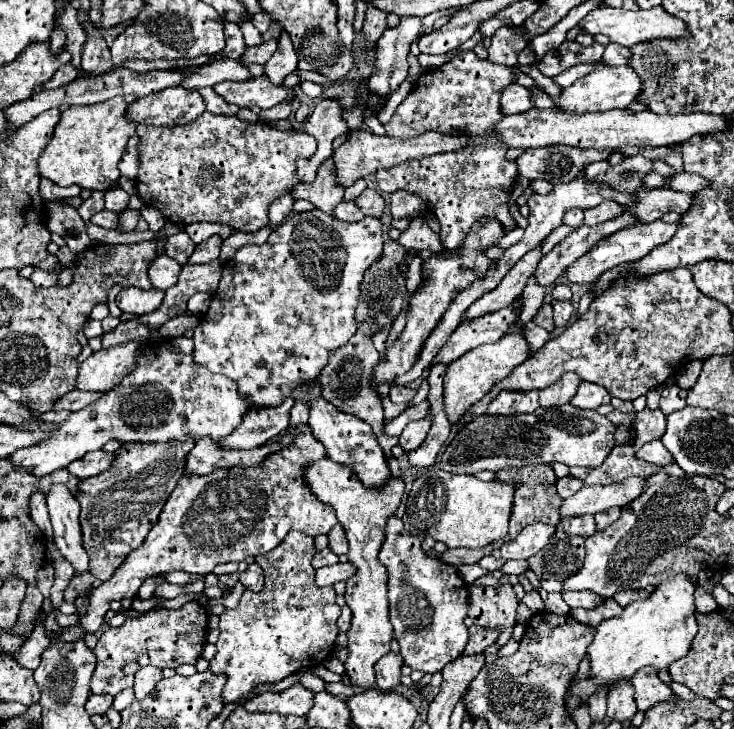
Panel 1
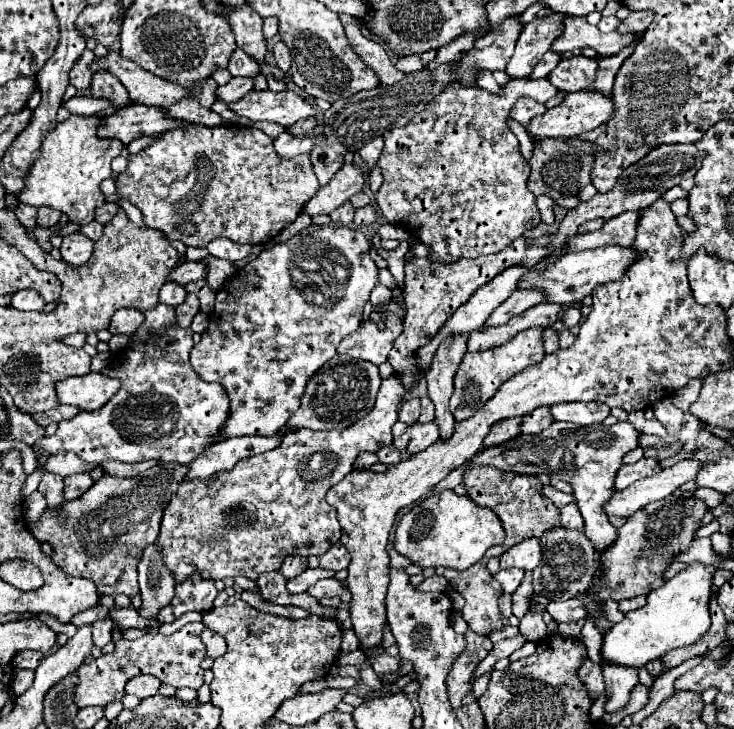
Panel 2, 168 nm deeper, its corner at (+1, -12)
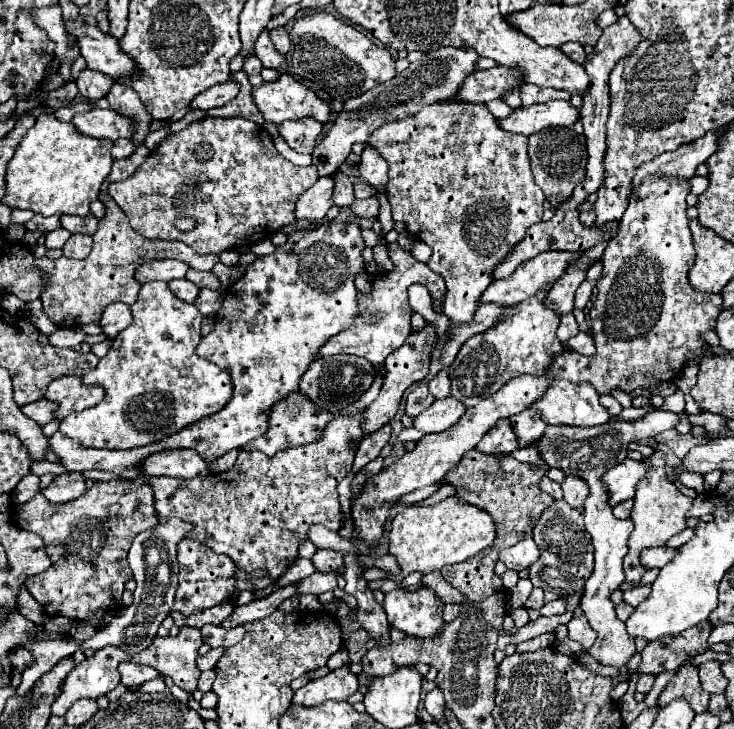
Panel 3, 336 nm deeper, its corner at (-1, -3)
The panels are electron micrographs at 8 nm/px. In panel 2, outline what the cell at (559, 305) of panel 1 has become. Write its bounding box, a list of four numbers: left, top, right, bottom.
[561,304,581,328]

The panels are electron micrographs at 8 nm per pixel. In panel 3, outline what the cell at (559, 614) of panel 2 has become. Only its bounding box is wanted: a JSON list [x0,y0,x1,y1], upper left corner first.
[541,599,565,617]

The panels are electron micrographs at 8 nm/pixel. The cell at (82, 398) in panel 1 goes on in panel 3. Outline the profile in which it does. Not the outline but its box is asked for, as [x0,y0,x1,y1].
[21,399,55,425]

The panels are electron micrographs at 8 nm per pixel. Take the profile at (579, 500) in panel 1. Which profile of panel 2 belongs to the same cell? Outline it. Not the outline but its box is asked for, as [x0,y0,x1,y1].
[603,460,699,518]

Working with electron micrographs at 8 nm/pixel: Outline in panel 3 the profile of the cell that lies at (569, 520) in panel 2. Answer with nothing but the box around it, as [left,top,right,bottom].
[561,475,589,507]

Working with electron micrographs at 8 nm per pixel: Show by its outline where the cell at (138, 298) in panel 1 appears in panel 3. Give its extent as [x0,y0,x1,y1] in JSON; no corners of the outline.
[99,303,131,339]

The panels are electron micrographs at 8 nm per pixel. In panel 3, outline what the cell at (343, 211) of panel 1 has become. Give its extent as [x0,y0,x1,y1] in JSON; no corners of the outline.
[333,171,355,207]

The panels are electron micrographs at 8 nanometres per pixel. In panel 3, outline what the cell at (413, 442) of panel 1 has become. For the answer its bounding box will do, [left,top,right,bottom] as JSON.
[415,397,465,433]

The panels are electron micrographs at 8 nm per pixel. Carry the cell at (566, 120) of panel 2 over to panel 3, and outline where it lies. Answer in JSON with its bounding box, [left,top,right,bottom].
[497,101,579,137]

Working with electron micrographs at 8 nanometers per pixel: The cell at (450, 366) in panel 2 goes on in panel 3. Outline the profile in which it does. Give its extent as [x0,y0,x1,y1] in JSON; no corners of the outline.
[367,103,543,325]

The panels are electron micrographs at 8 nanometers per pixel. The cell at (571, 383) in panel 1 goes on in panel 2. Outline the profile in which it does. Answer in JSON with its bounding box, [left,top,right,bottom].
[521,406,555,434]

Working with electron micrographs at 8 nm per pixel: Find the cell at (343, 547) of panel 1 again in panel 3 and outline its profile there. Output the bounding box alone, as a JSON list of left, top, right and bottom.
[311,549,343,573]

